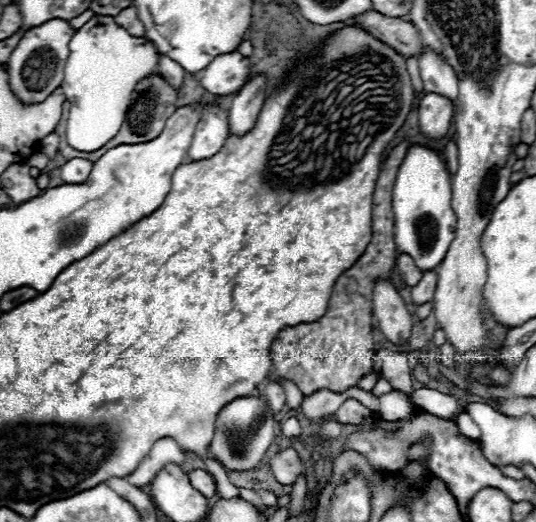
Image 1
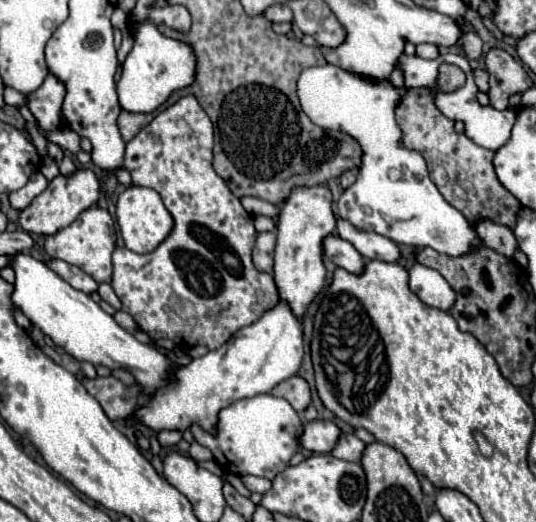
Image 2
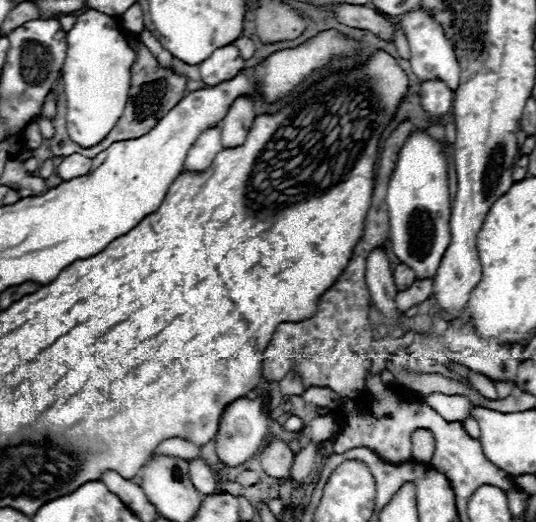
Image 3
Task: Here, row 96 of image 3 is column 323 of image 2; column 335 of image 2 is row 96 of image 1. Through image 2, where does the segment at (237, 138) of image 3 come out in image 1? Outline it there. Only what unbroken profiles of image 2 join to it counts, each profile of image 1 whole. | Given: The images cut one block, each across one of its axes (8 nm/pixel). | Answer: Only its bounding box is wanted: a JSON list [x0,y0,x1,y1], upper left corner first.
[228,76,266,136]

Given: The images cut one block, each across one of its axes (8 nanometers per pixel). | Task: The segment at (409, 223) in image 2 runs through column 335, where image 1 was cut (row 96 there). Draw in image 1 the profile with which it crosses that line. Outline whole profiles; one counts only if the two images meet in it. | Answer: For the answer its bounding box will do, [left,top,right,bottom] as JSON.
[62,14,156,152]

